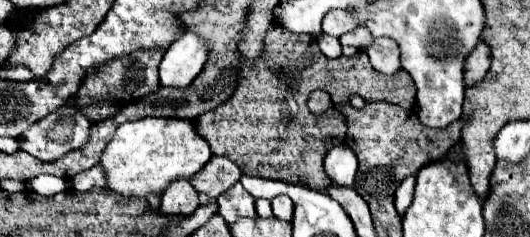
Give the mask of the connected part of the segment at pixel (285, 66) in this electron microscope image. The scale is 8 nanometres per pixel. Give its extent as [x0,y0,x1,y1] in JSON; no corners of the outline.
[196,24,416,190]

